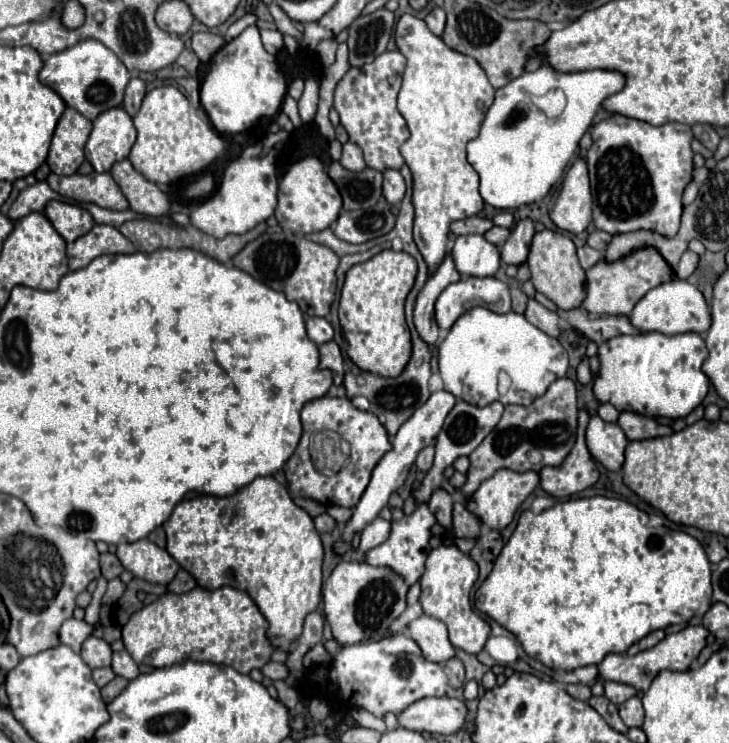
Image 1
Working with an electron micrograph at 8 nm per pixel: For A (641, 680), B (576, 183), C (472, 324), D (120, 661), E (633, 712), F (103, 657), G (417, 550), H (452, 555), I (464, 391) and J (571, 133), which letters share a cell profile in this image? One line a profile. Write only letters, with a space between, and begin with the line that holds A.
A
B
C I
D
E
F
G
H
J

